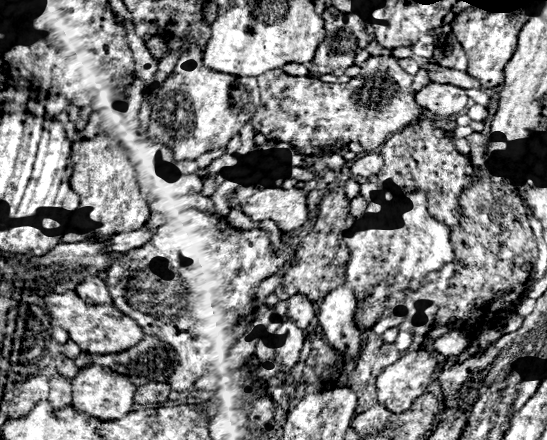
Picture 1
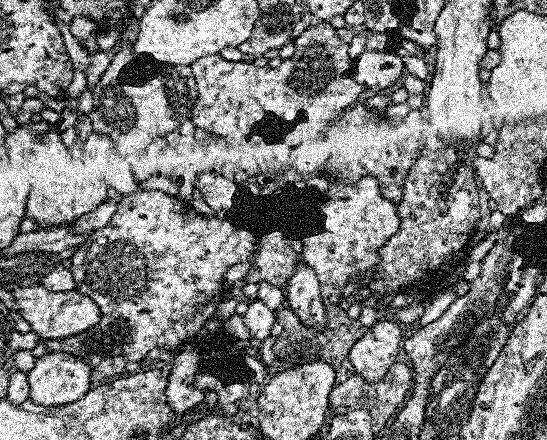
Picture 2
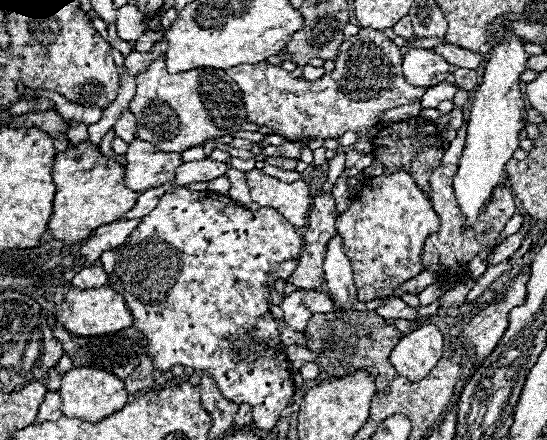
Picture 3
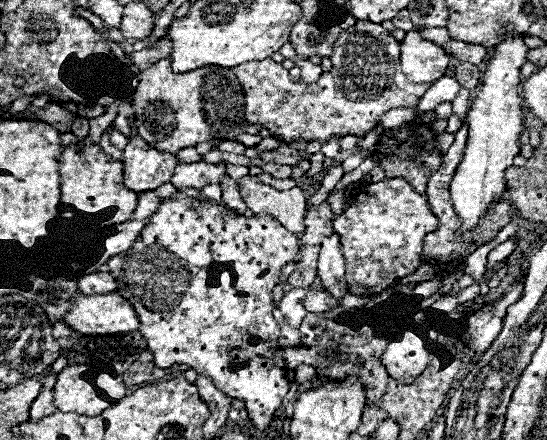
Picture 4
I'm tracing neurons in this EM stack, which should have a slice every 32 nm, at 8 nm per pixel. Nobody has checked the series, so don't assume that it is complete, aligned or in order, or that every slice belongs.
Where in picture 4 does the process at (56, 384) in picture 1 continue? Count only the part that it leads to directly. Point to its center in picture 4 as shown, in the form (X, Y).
(44, 406)

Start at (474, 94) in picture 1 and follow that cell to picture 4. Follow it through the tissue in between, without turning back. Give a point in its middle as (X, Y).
(468, 75)

